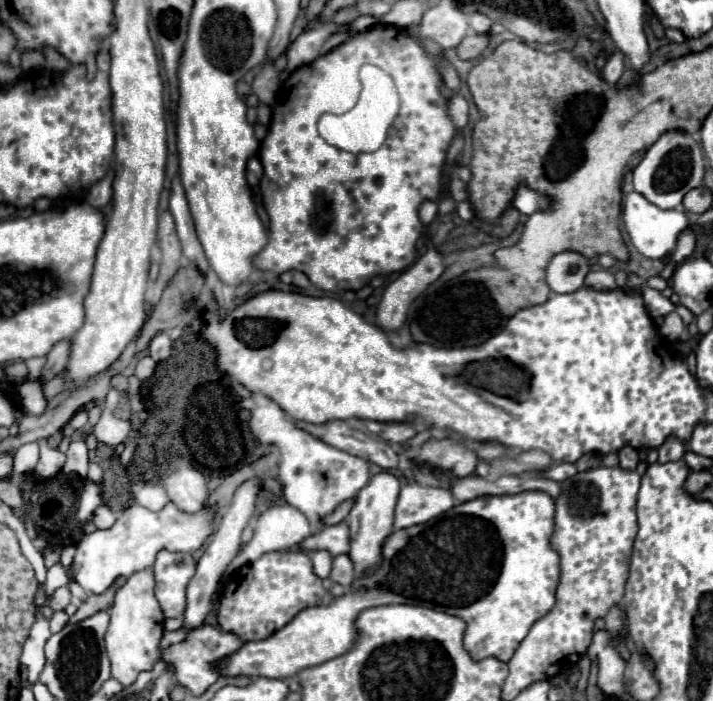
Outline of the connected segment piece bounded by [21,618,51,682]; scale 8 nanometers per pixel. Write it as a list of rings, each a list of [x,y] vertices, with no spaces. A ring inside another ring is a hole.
[[[35,618],[35,624],[31,626],[31,634],[25,640],[23,654],[21,654],[21,664],[27,668],[27,676],[29,676],[31,682],[37,680],[37,676],[41,672],[41,666],[45,666],[43,646],[45,646],[45,642],[47,642],[49,636],[51,634],[39,634],[37,632],[37,618]]]

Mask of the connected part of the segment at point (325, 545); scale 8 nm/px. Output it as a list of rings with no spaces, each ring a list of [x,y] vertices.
[[[339,522],[335,526],[325,526],[323,530],[311,534],[301,542],[301,548],[305,554],[327,550],[331,556],[347,554],[349,548],[349,526],[347,522]]]

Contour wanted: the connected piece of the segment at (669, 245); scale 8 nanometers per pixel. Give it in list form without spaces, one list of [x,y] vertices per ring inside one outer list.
[[[631,192],[631,194],[625,196],[623,222],[625,222],[625,228],[627,228],[635,248],[643,256],[647,256],[647,258],[665,258],[669,252],[673,252],[679,232],[691,224],[691,218],[683,210],[661,210],[661,208],[653,206],[649,200],[645,200],[641,194]]]

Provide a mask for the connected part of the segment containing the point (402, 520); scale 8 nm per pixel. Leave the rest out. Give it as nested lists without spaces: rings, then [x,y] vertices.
[[[407,482],[401,488],[399,502],[397,502],[395,530],[423,524],[423,522],[445,513],[445,510],[449,510],[453,506],[455,506],[455,500],[448,489]]]

